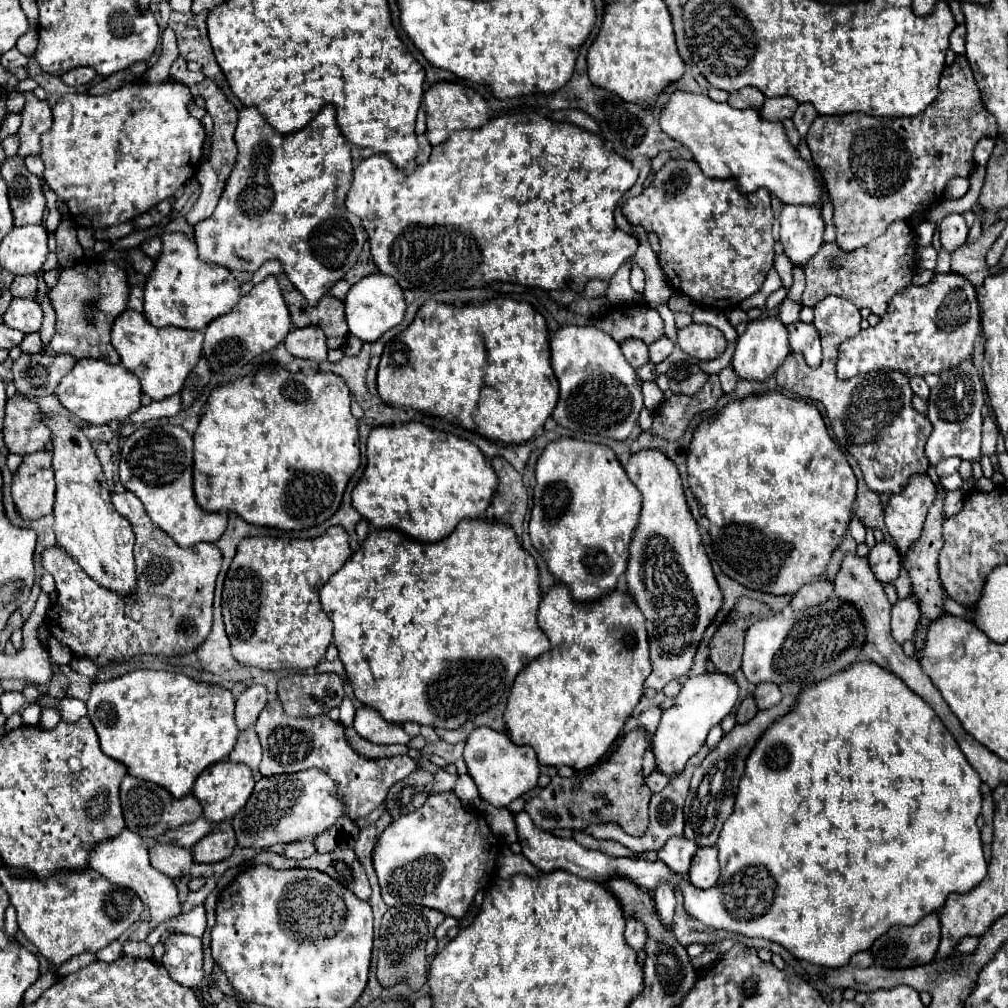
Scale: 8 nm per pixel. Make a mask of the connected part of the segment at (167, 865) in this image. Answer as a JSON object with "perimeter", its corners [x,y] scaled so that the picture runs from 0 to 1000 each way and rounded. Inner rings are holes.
{"perimeter":[[[153,838],[149,840],[149,856],[153,862],[163,866],[169,872],[177,872],[188,866],[188,860],[192,856],[190,844],[181,842],[177,838]]]}

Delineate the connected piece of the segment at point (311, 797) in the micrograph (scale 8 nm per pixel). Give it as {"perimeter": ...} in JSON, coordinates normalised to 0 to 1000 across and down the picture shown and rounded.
{"perimeter":[[[304,763],[288,769],[260,771],[246,797],[232,809],[230,820],[238,840],[266,842],[274,836],[292,836],[312,832],[339,809],[339,797],[333,791],[333,777],[315,763]]]}

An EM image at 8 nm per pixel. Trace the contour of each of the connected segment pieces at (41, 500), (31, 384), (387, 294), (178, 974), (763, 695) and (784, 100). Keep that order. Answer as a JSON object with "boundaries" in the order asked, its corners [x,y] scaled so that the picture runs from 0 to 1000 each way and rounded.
{"boundaries":[[[[48,445],[30,449],[22,455],[12,477],[12,495],[20,513],[40,515],[52,509],[54,467]]],[[[22,350],[12,364],[16,388],[26,394],[52,392],[60,376],[73,364],[75,356],[69,352],[46,352]]],[[[369,271],[359,275],[355,281],[351,281],[341,297],[343,307],[343,320],[349,332],[353,332],[357,338],[373,338],[377,336],[385,326],[393,324],[403,309],[401,291],[395,285],[391,275],[383,275],[379,271]]],[[[169,926],[163,934],[161,957],[173,973],[183,979],[198,981],[200,973],[200,932],[185,926]]],[[[754,678],[748,686],[748,695],[750,695],[750,701],[754,705],[760,705],[764,701],[770,701],[774,697],[776,689],[774,689],[774,684],[772,680],[768,678]]],[[[778,94],[778,96],[766,96],[766,98],[760,98],[758,104],[756,104],[756,116],[762,118],[762,120],[776,120],[776,118],[782,118],[788,114],[792,106],[792,100]]]]}

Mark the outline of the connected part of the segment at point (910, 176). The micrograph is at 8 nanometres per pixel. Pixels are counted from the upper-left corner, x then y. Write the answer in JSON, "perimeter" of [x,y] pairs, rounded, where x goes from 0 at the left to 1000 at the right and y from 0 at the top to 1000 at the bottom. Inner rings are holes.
{"perimeter":[[[948,55],[944,64],[937,66],[933,76],[933,90],[923,106],[909,116],[863,116],[857,112],[841,114],[812,114],[808,118],[800,142],[806,150],[810,166],[815,170],[823,197],[827,201],[827,225],[829,241],[835,249],[847,249],[873,235],[879,225],[893,217],[903,217],[915,207],[923,207],[937,195],[940,178],[960,176],[968,166],[966,144],[974,136],[988,136],[990,122],[986,114],[976,106],[972,88],[958,55]]]}

